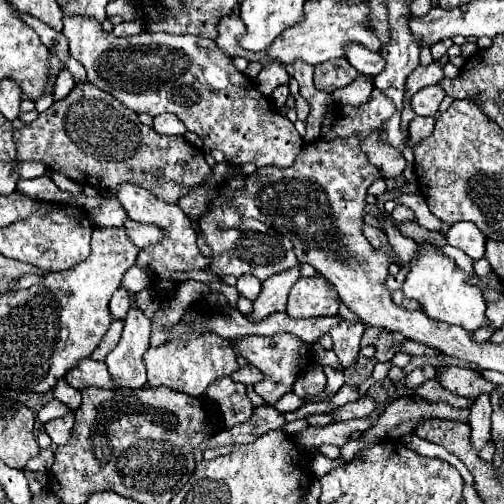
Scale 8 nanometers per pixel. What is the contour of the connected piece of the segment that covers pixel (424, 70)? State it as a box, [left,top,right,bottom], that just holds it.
[407,60,443,100]

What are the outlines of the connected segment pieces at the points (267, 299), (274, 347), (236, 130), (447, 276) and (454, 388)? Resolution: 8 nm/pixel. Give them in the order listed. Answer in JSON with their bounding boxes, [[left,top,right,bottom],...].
[[247,266,299,322],[233,334,311,404],[63,16,303,168],[403,244,489,332],[437,366,495,398]]

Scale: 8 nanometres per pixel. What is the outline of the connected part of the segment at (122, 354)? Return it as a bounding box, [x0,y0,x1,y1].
[105,292,151,388]

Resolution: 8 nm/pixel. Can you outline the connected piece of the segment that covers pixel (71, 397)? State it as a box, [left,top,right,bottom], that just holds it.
[53,378,81,410]

